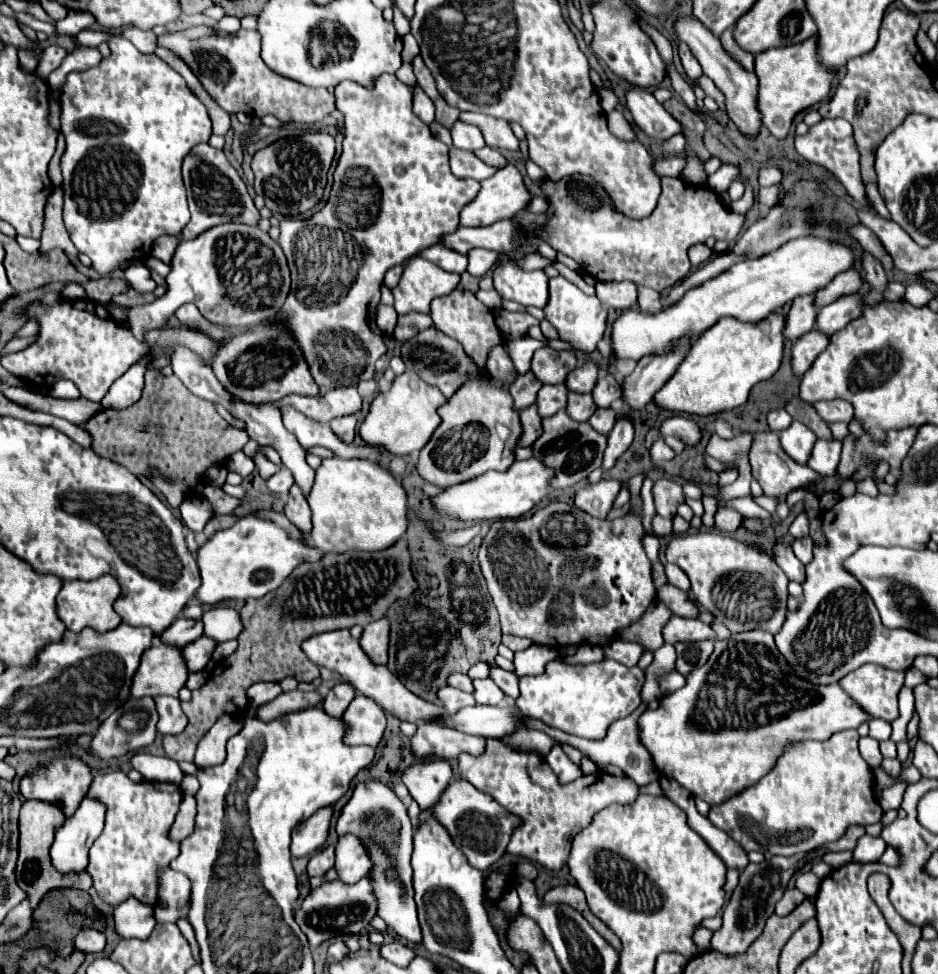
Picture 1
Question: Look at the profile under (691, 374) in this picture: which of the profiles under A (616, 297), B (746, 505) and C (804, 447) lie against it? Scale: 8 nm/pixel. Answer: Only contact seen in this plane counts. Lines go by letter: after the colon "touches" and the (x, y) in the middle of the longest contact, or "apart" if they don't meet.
A: apart
B: apart
C: apart

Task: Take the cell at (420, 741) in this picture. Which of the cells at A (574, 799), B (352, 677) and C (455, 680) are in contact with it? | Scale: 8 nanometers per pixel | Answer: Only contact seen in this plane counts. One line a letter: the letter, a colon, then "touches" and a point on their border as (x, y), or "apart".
A: touches (472, 754)
B: touches (425, 723)
C: apart

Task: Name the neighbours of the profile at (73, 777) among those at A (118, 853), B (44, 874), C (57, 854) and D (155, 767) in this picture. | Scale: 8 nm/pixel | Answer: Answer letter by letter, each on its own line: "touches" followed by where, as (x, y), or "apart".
A: touches (89, 784)
B: touches (50, 803)
C: touches (75, 809)
D: apart

